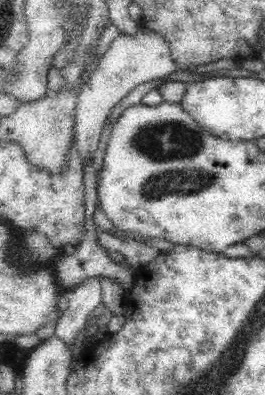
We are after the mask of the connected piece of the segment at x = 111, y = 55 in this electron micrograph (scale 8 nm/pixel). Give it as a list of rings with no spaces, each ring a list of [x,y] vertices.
[[[137,27],[133,35],[120,33],[117,39],[114,39],[107,51],[101,57],[97,68],[91,75],[85,86],[82,86],[81,93],[77,96],[77,105],[75,105],[74,129],[77,146],[79,146],[79,156],[82,162],[87,162],[94,155],[103,126],[111,114],[111,109],[119,103],[130,91],[133,91],[137,85],[152,80],[162,79],[178,70],[187,75],[208,74],[212,70],[228,69],[234,70],[235,64],[232,59],[220,59],[213,63],[196,65],[187,68],[178,68],[171,56],[170,45],[164,36],[152,29]]]

